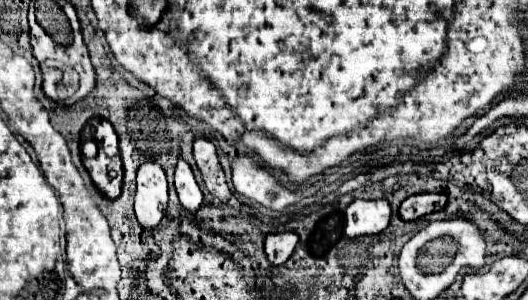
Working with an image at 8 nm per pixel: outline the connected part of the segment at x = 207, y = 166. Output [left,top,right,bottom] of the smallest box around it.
[193,138,231,202]

